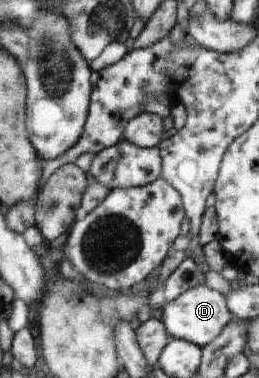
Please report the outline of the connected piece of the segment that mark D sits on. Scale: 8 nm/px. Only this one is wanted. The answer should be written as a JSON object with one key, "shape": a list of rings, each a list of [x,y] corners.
{"shape":[[[200,283],[162,307],[161,322],[171,338],[185,339],[202,348],[218,338],[226,329],[227,323],[231,321],[229,311],[225,296],[206,287],[206,284]]]}

